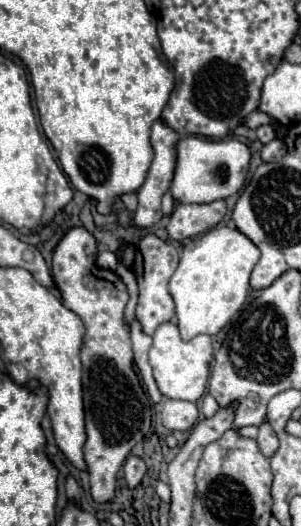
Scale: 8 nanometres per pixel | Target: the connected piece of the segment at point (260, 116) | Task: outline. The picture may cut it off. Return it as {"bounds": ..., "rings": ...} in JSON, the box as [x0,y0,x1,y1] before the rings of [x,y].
{"bounds":[245,110,275,128],"rings":[[[255,110],[255,112],[251,112],[251,114],[245,118],[245,124],[247,124],[249,128],[259,128],[259,126],[273,124],[273,122],[275,122],[275,120],[273,120],[269,114],[261,112],[261,110]]]}

